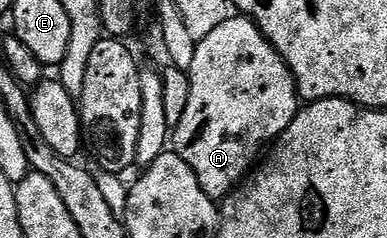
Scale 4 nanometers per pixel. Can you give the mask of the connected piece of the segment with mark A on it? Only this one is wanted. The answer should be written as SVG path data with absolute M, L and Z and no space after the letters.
M230 16L223 24L219 24L219 28L215 28L215 32L211 32L211 36L200 39L187 73L190 80L190 96L187 98L182 119L172 131L171 146L188 164L191 172L195 172L199 188L203 188L209 198L224 200L250 173L251 167L258 161L257 153L276 142L277 137L297 115L297 85L292 72L289 71L289 65L266 40L257 23L244 16Z

